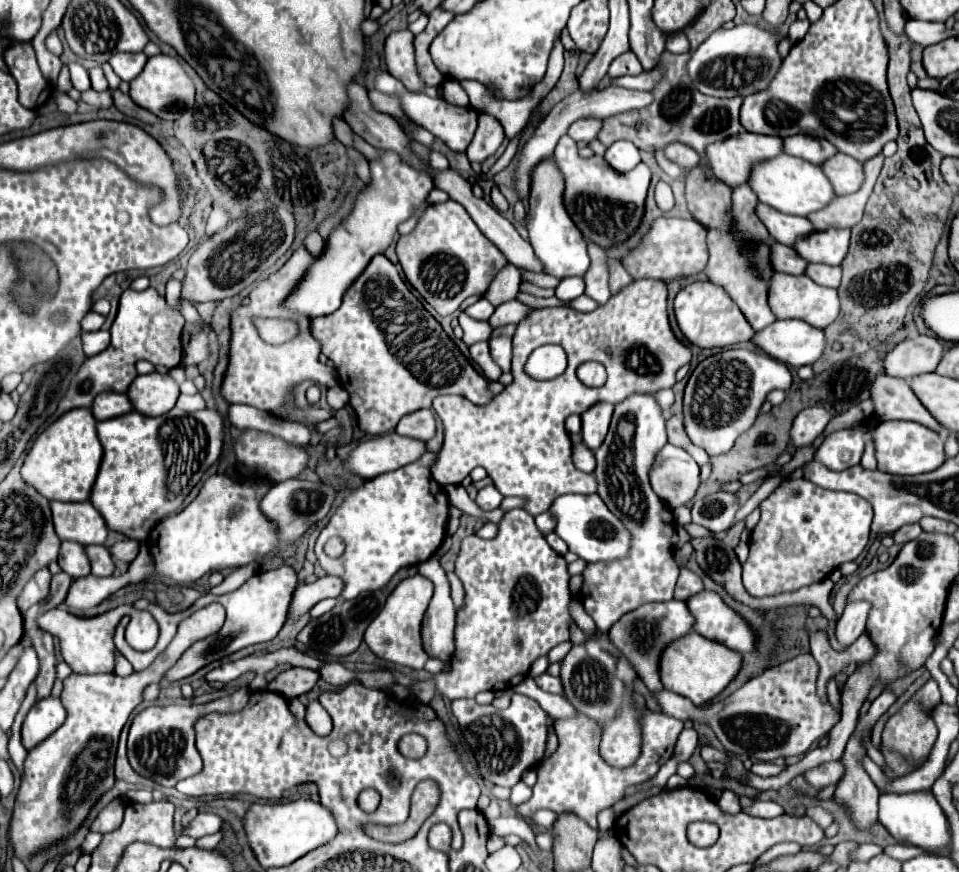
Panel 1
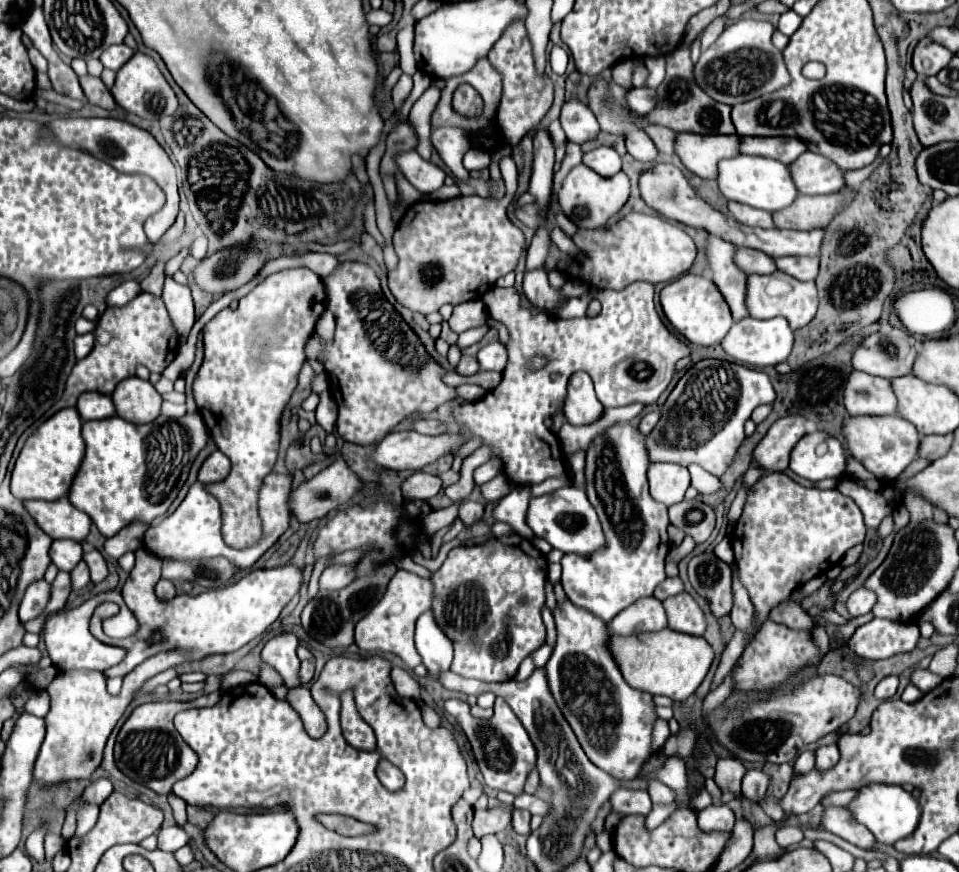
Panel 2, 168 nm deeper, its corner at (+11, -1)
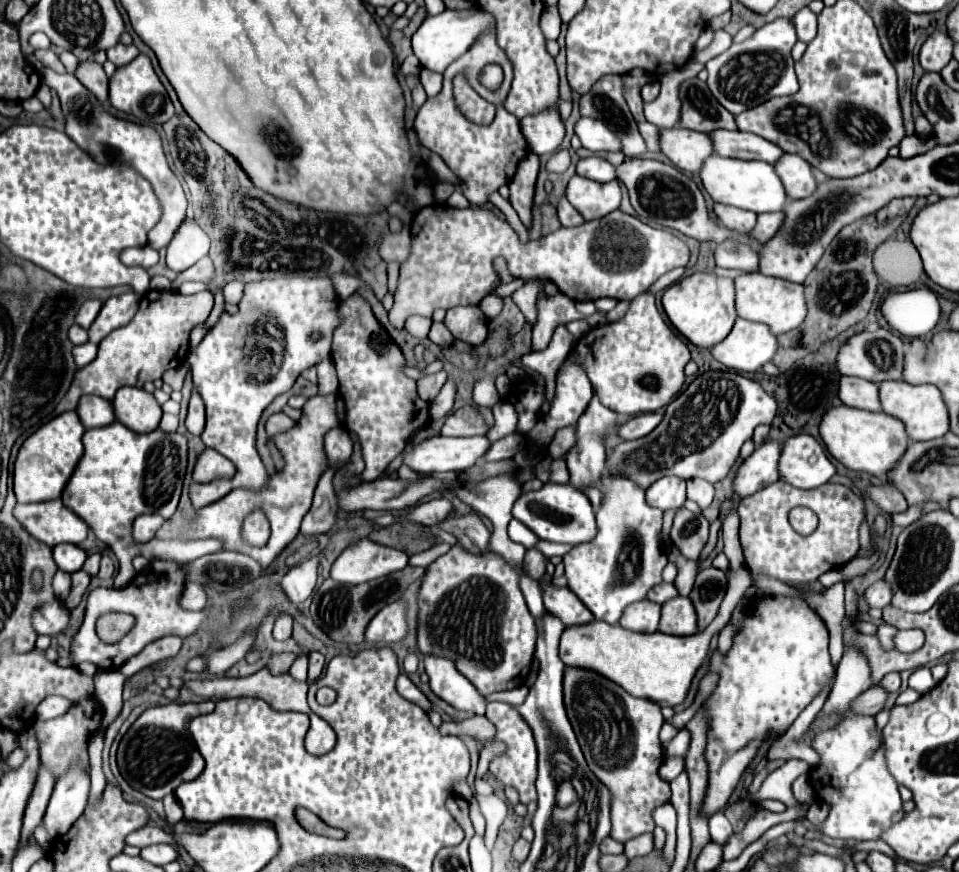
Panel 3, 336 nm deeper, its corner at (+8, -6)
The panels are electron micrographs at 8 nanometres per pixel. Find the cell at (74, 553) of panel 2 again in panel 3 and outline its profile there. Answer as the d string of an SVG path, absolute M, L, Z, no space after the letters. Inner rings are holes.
M54 546L54 560L64 572L78 572L86 560L86 552L80 546Z

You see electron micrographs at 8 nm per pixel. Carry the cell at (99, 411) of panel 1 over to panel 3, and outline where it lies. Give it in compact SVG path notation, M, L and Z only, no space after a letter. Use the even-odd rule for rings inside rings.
M82 396L76 408L80 422L86 428L98 428L98 426L108 426L112 424L114 418L114 410L112 404L100 396Z

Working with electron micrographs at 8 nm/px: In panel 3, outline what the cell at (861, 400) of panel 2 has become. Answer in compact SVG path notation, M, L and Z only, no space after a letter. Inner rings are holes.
M842 376L838 396L846 406L868 410L868 412L882 412L878 388L880 388L878 384L868 382L864 378Z

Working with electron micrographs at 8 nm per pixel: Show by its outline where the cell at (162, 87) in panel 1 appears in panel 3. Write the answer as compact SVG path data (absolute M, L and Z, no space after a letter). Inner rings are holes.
M144 54L136 56L128 66L116 68L116 74L110 78L110 104L116 110L132 114L140 122L148 122L148 124L164 124L174 116L172 100L168 98L166 88L158 80L150 58Z

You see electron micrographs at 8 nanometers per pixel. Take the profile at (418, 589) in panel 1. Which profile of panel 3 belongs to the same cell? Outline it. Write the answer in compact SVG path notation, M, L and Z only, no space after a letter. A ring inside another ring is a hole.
M398 600L394 604L384 606L368 624L364 638L366 644L396 644L408 636L408 622L406 622L406 602Z

